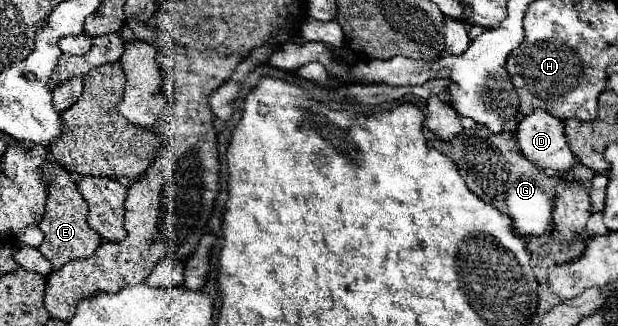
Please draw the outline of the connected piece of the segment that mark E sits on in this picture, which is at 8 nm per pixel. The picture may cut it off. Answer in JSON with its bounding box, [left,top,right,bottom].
[38,162,102,270]

